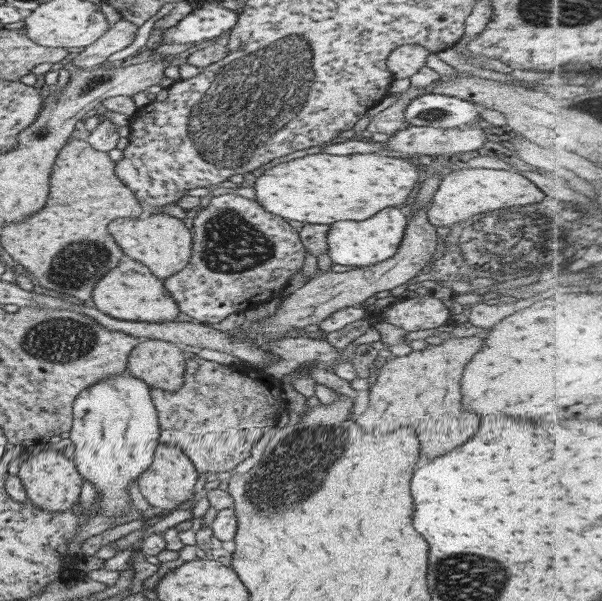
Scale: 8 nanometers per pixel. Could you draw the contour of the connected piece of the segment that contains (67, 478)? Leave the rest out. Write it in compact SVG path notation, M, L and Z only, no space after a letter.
M41 447L34 448L26 460L19 463L16 476L31 504L45 510L45 513L63 513L79 498L82 477L75 470L74 464L59 452L45 452Z

